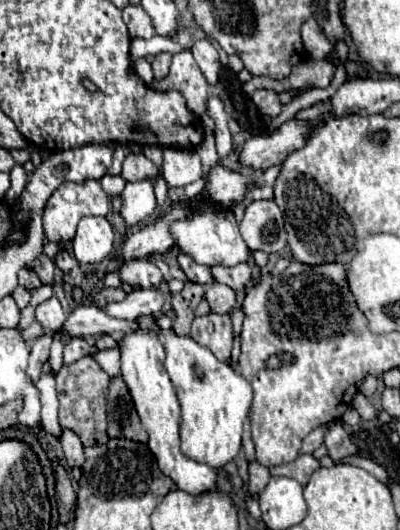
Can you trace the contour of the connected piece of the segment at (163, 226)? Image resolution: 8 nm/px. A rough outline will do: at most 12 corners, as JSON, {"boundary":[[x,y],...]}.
{"boundary":[[185,202],[161,218],[131,232],[123,244],[123,258],[147,258],[175,246],[169,226],[191,210]]}

